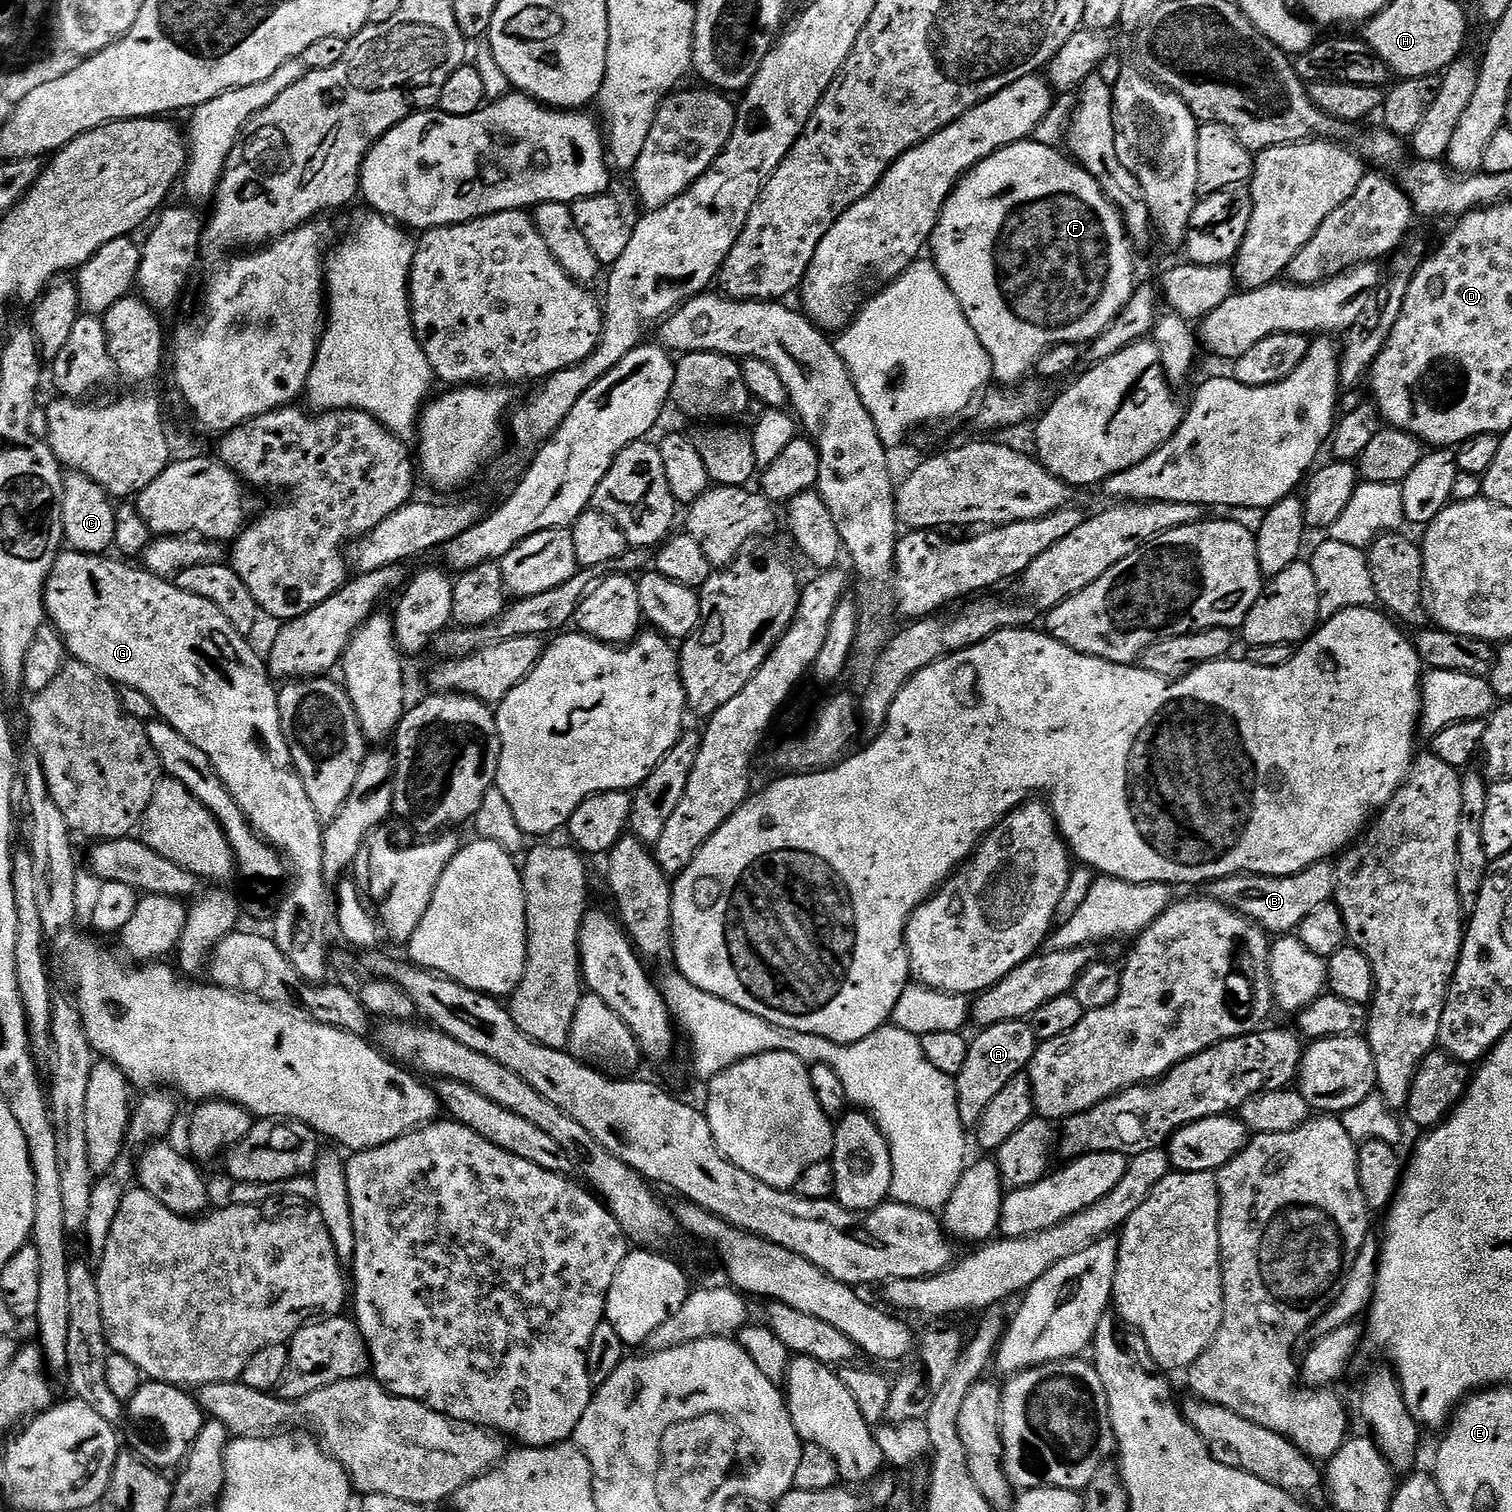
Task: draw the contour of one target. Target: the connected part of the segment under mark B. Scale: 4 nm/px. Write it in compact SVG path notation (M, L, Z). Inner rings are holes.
M1321 862L1289 876L1255 876L1243 872L1211 881L1206 892L1219 904L1234 909L1239 916L1245 916L1269 934L1292 934L1299 929L1302 918L1335 897L1336 870L1331 863Z

